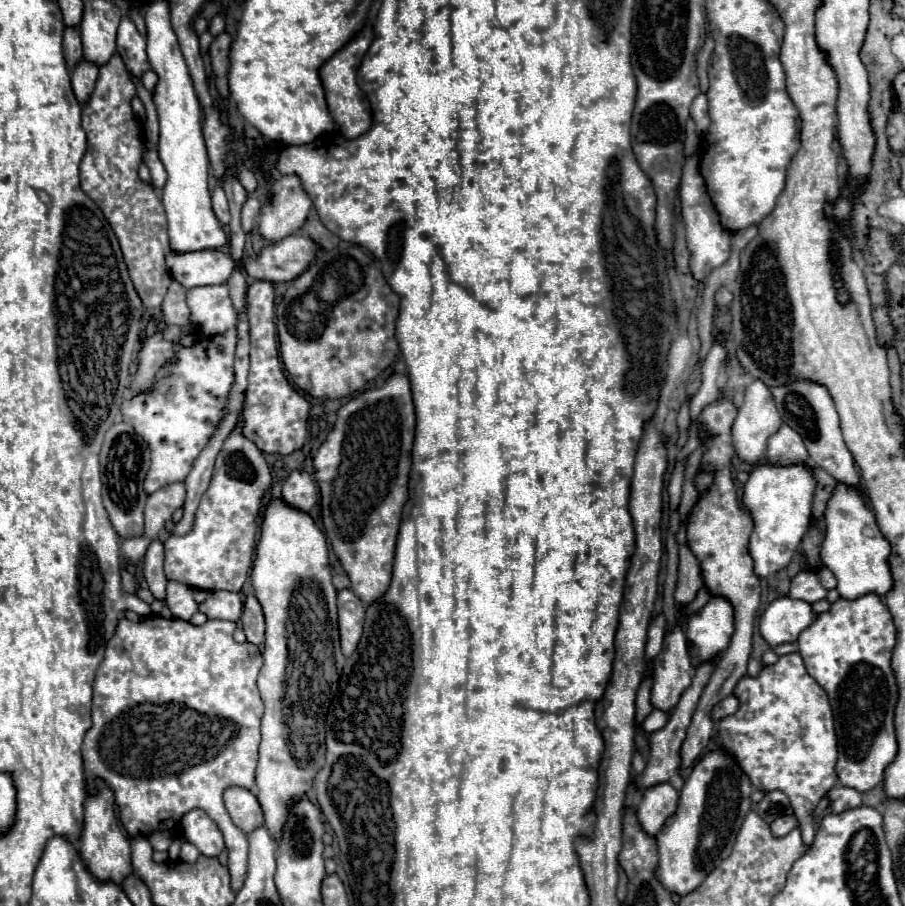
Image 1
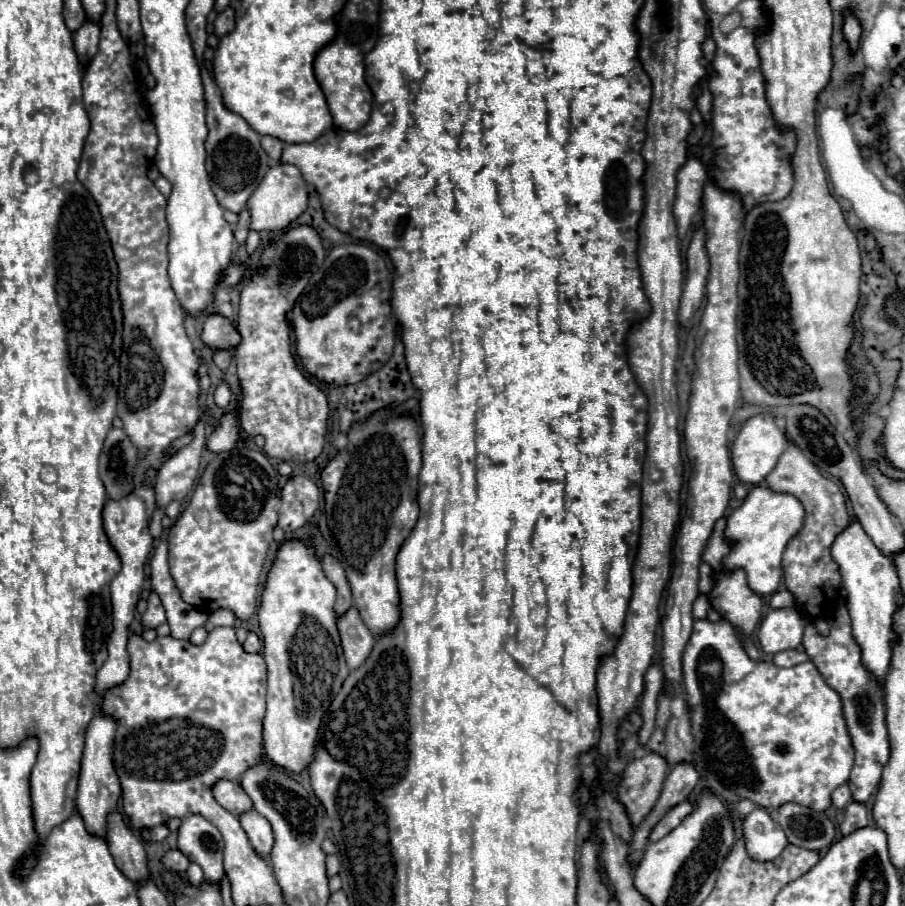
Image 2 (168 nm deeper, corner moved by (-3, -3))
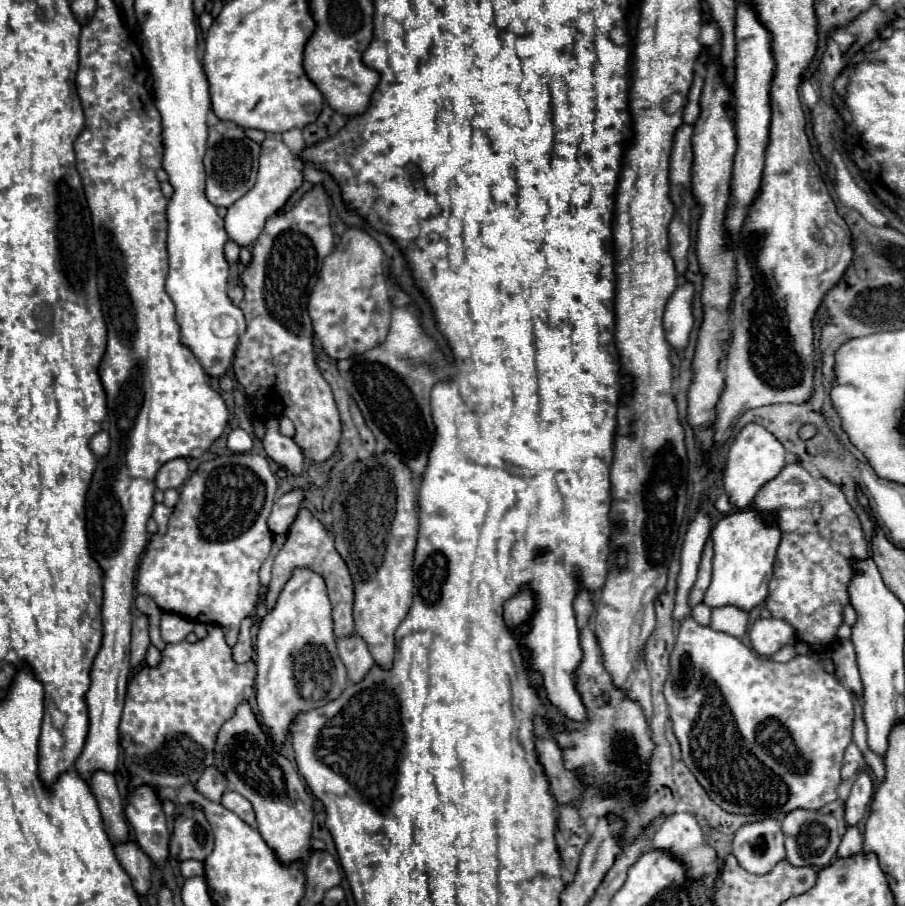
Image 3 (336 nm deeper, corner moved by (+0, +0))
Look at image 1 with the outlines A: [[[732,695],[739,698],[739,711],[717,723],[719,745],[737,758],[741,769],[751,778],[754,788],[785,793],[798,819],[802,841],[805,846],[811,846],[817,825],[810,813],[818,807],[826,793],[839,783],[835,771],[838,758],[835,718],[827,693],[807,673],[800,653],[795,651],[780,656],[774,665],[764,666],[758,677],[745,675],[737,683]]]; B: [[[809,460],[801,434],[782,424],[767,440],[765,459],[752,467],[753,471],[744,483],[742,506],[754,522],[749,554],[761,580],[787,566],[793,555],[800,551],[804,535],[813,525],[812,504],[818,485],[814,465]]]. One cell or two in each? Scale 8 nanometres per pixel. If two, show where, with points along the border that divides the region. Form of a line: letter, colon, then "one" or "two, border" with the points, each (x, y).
A: one
B: two, border (765, 459), (767, 458), (773, 463), (780, 464), (791, 464), (798, 461), (808, 462)

